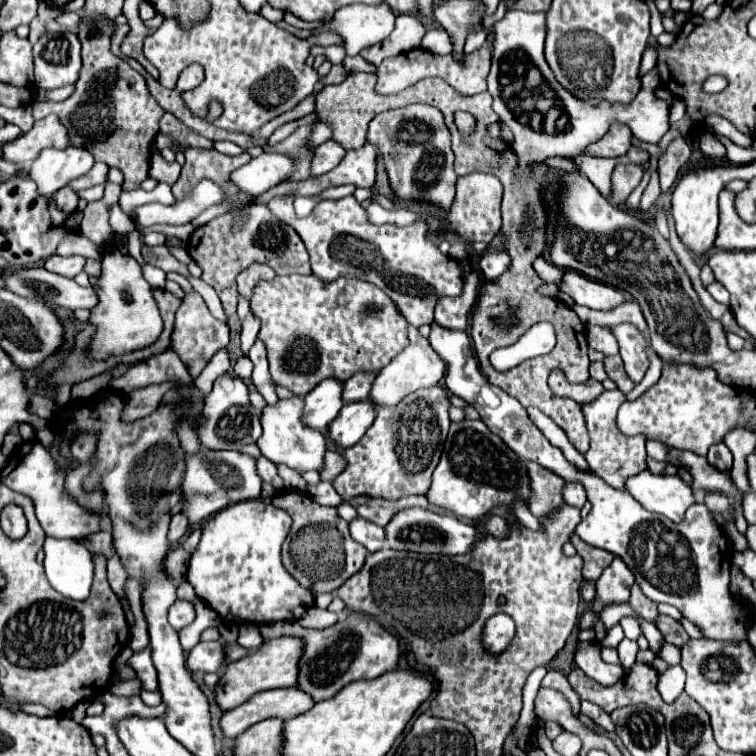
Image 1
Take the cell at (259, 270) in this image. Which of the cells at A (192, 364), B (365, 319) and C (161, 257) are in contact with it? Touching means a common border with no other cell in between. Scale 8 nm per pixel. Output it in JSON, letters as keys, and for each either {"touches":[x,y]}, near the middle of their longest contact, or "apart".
{"A":"apart","B":{"touches":[257,283]},"C":"apart"}

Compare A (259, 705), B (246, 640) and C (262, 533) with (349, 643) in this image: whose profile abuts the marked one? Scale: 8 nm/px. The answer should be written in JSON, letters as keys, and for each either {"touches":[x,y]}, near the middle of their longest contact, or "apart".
{"A":{"touches":[305,692]},"B":{"touches":[260,632]},"C":{"touches":[278,620]}}

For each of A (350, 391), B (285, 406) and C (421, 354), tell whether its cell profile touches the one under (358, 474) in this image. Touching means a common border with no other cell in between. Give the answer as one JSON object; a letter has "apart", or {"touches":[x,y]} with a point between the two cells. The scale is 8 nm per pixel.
{"A":"apart","B":{"touches":[325,442]},"C":{"touches":[407,395]}}

